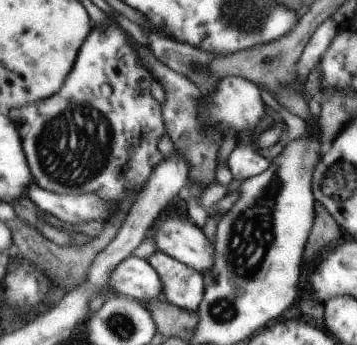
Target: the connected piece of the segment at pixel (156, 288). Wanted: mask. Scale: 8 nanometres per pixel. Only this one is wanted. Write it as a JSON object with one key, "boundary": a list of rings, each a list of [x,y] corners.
{"boundary":[[[130,256],[111,273],[108,283],[118,293],[150,303],[164,293],[164,283],[157,269],[146,259]]]}

